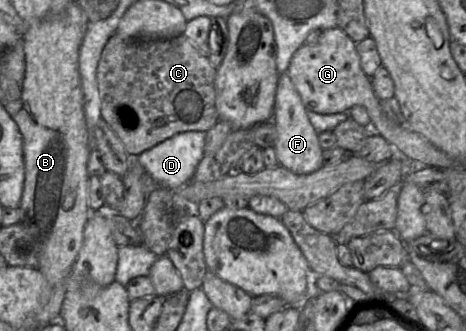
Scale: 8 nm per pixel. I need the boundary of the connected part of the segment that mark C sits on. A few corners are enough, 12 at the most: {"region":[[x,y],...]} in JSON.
{"region":[[115,33],[101,117],[131,157],[219,121],[216,68],[184,35]]}

